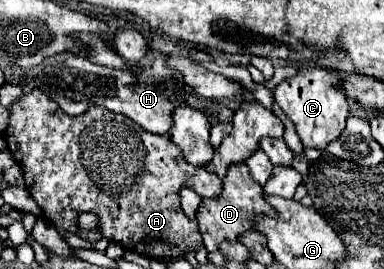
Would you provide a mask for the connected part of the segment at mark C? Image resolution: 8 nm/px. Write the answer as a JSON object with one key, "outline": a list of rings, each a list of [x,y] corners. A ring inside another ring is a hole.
{"outline":[[[305,69],[295,73],[289,79],[283,79],[273,95],[277,105],[283,109],[283,113],[295,123],[297,135],[301,137],[301,143],[305,147],[315,147],[315,149],[325,149],[331,141],[335,141],[343,127],[345,127],[345,119],[349,117],[349,103],[347,103],[347,95],[343,93],[343,89],[339,89],[339,77],[329,71],[329,69]]]}

